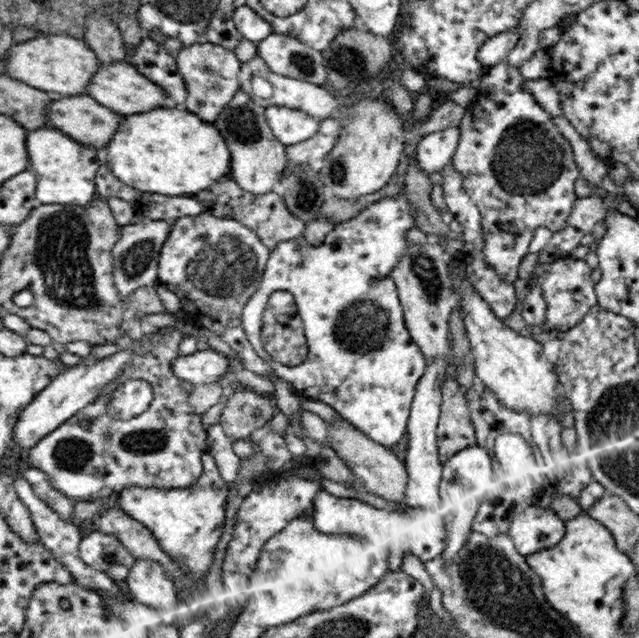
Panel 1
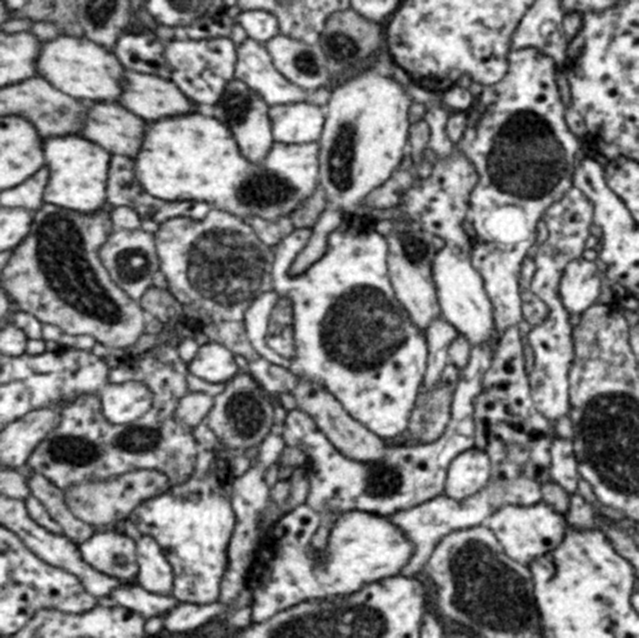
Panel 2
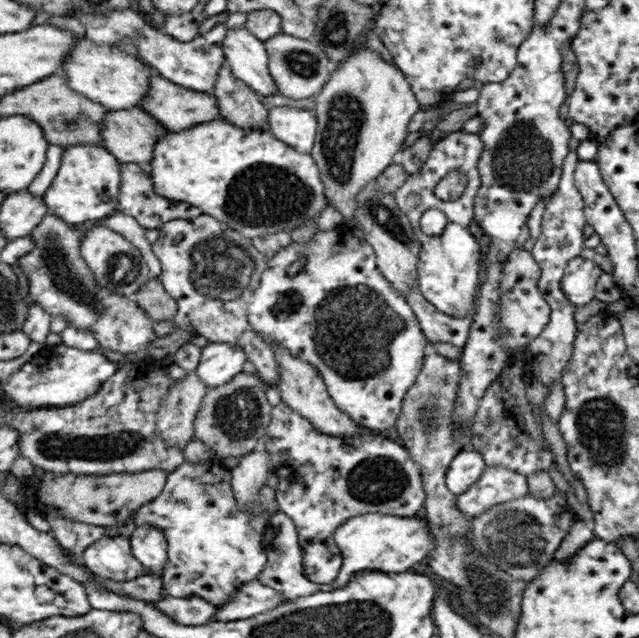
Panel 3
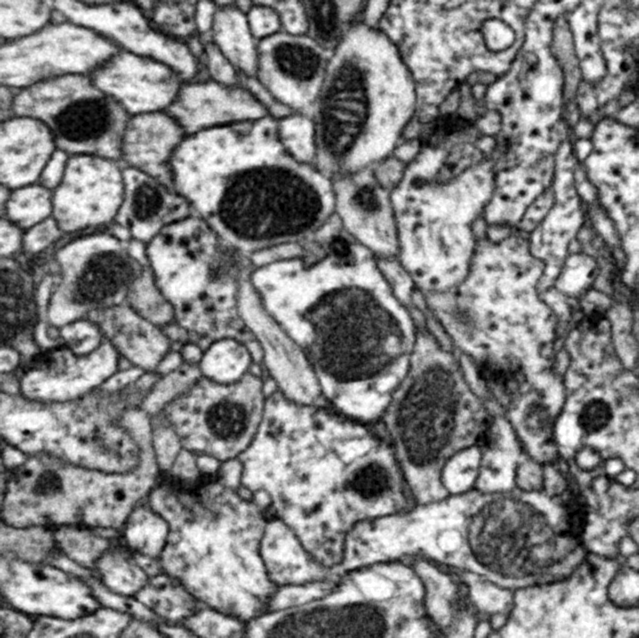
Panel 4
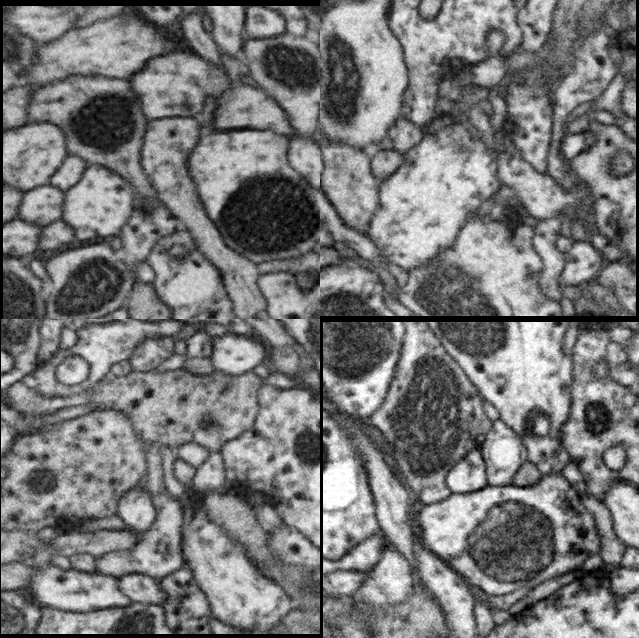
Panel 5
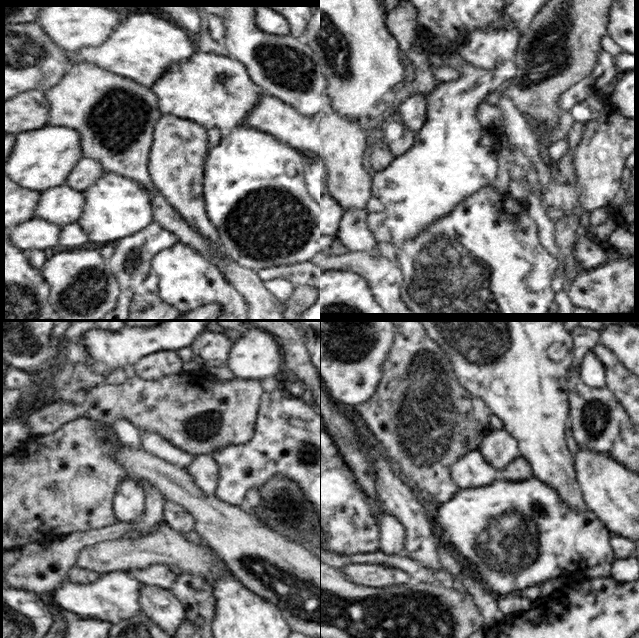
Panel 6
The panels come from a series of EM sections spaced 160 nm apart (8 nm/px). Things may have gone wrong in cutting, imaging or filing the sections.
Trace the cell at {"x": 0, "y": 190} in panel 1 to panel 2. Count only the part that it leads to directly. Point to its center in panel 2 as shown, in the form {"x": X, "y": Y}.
{"x": 30, "y": 196}

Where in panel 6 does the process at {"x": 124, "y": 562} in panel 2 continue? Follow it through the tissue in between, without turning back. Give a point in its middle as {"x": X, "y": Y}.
{"x": 162, "y": 605}

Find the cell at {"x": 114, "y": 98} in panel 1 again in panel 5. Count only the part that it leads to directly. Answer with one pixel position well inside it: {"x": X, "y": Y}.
{"x": 243, "y": 107}

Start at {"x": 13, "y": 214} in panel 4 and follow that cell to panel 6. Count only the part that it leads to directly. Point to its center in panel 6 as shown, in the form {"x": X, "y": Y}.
{"x": 63, "y": 205}

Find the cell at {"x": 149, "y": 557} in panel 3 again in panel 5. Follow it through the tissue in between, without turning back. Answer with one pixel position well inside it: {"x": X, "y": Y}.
{"x": 136, "y": 509}

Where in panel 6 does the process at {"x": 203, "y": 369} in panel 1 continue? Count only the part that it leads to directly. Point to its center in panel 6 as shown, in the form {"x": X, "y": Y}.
{"x": 256, "y": 355}

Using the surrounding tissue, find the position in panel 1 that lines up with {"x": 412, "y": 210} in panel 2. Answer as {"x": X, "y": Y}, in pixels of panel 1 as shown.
{"x": 408, "y": 211}

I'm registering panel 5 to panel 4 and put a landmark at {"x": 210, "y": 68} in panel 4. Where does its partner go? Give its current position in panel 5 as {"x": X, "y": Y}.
{"x": 213, "y": 73}

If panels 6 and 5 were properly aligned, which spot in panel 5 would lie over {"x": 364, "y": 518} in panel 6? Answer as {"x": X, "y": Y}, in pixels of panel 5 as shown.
{"x": 366, "y": 519}

